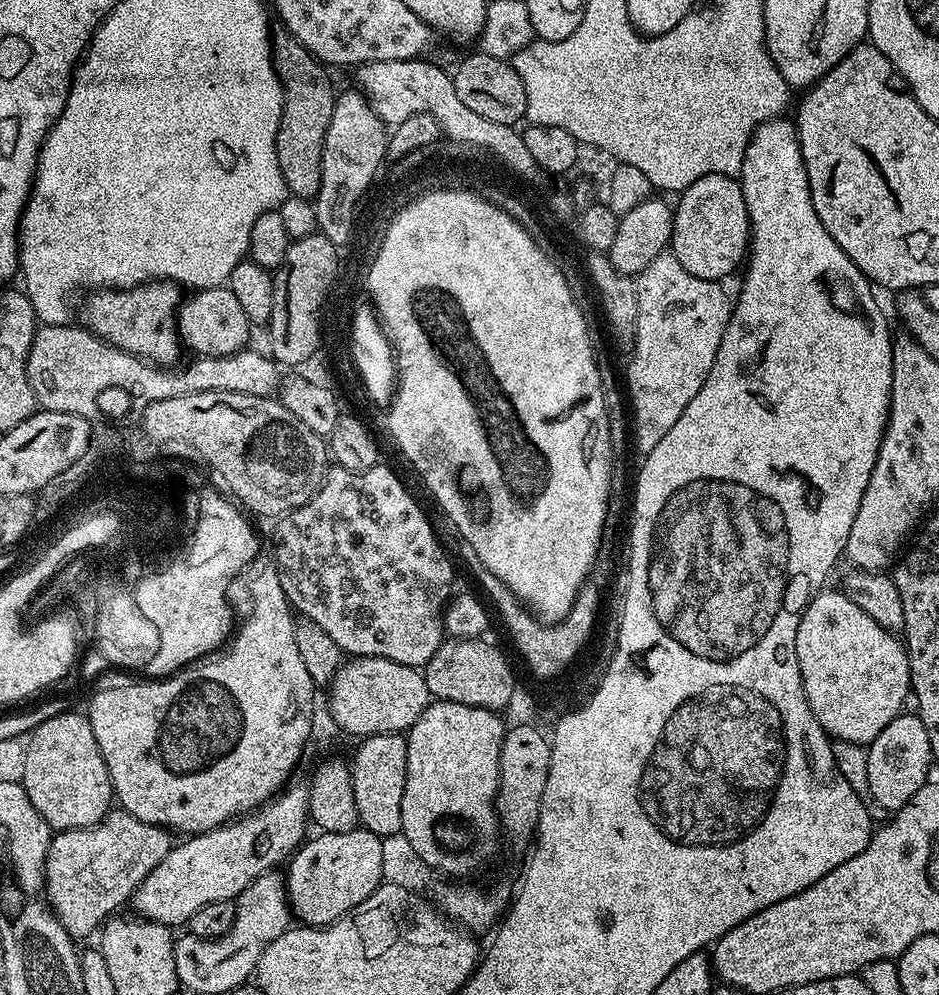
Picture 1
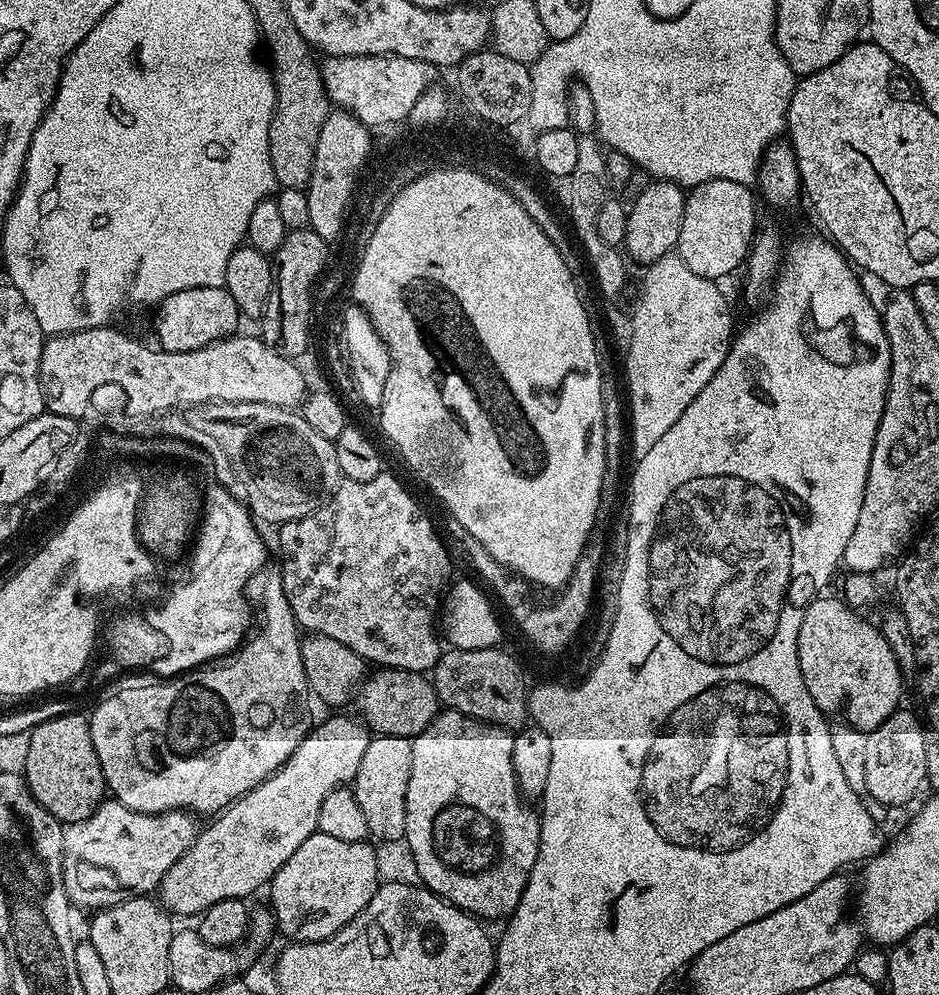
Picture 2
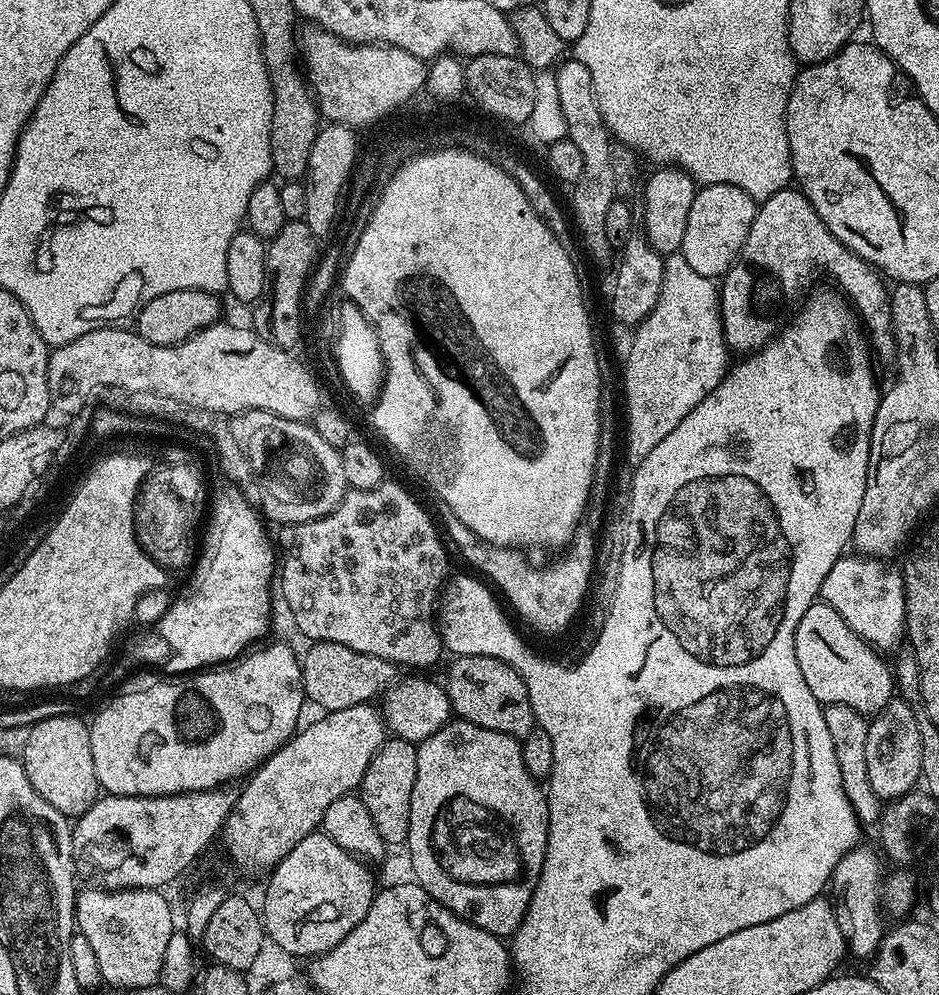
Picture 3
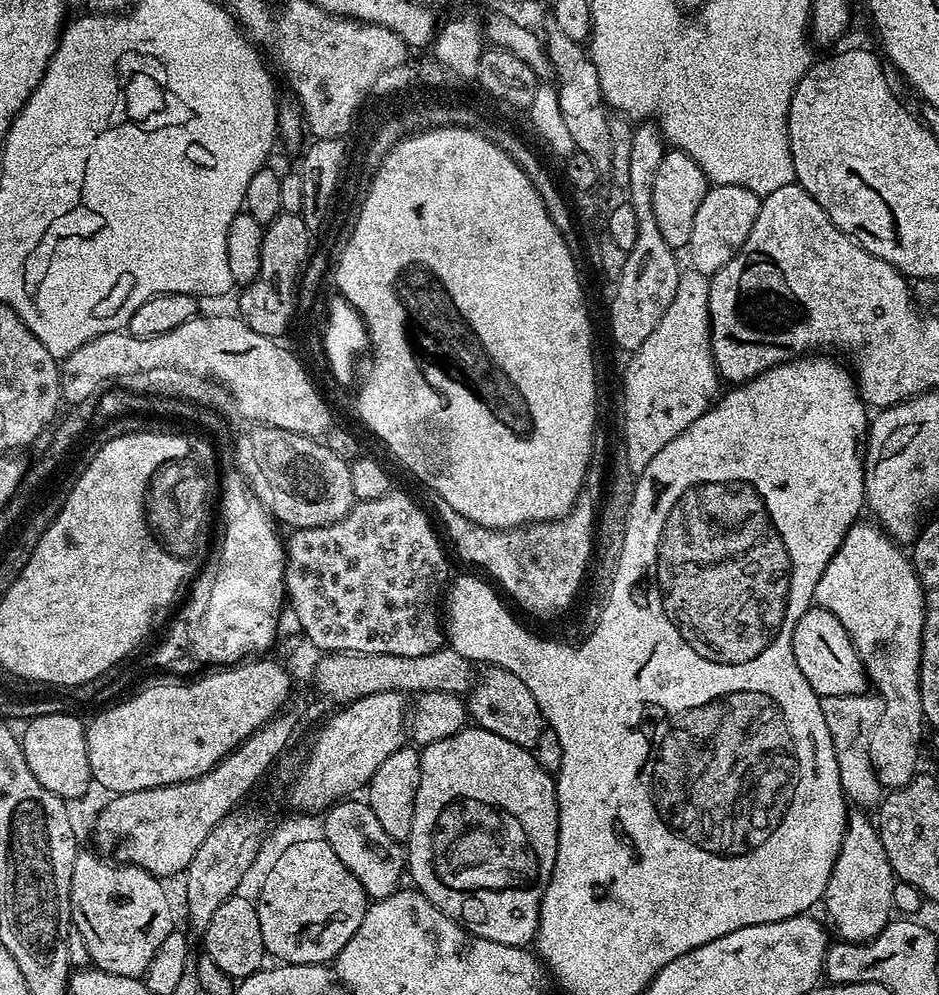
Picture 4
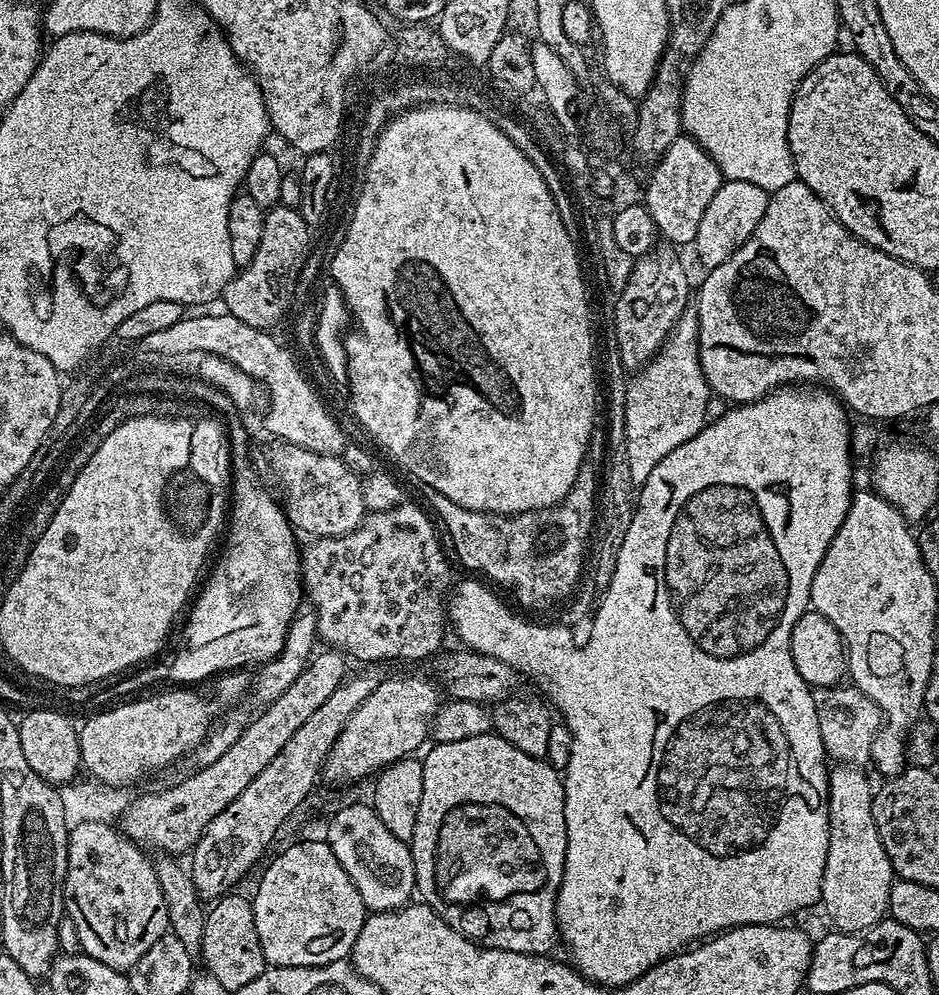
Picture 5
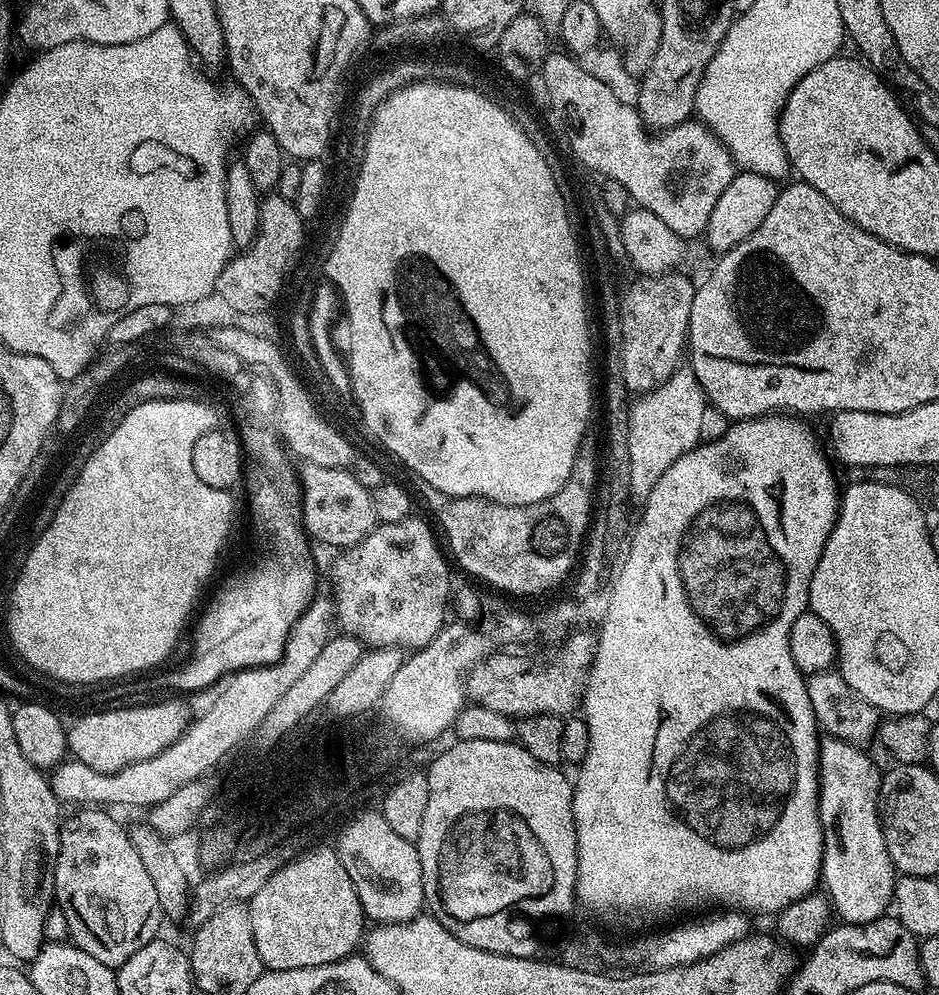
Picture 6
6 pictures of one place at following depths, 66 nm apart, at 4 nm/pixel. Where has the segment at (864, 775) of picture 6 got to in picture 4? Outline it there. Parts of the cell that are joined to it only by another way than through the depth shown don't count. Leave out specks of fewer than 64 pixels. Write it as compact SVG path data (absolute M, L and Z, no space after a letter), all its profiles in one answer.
M864 810L847 813L842 846L838 850L834 870L830 870L822 901L822 908L828 911L829 918L836 920L836 932L840 935L837 937L849 944L865 944L867 940L882 934L882 930L894 916L892 891L897 879L886 858L880 833L870 816L868 820L868 816L869 813Z

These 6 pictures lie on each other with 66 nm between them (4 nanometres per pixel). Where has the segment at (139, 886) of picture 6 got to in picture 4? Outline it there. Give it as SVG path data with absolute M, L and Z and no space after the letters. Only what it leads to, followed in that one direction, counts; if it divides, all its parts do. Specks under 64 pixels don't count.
M77 851L72 881L70 882L70 906L72 907L72 927L76 928L85 939L86 950L95 967L119 976L143 977L150 966L158 946L174 931L172 924L172 904L168 901L168 892L161 881L151 876L146 870L132 864L115 862L107 864L95 851Z

